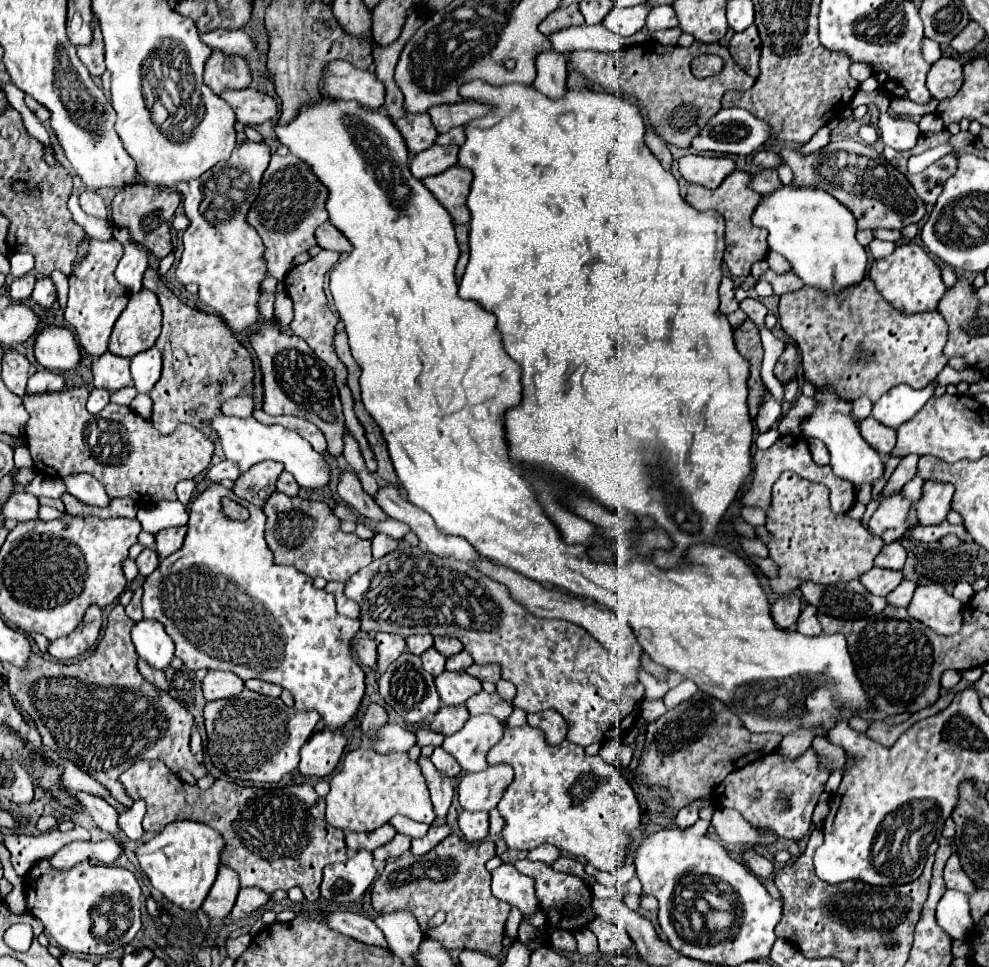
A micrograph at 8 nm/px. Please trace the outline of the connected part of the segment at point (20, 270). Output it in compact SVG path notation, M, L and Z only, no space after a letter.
M14 254L12 258L10 258L10 274L14 276L14 278L20 278L20 276L24 276L24 274L28 274L30 270L34 268L34 258L32 258L32 254Z

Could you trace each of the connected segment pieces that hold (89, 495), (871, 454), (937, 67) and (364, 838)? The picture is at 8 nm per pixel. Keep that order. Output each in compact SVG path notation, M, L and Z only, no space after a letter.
M84 472L82 474L70 474L70 476L64 476L62 482L66 486L66 492L84 504L102 508L110 502L110 498L104 492L104 486L98 484L94 480L94 476L90 476L90 474L84 474Z
M816 390L816 400L820 402L820 408L808 416L808 420L804 420L802 424L802 434L804 436L812 436L812 438L820 438L832 456L832 470L838 478L852 482L856 488L862 488L864 484L874 486L882 476L884 476L884 462L880 460L878 452L872 450L860 436L858 432L858 424L854 422L850 410L852 404L846 400L840 400L834 392L828 390Z
M942 56L936 64L932 64L926 86L936 100L944 100L944 98L954 96L960 90L962 82L964 82L962 64L954 58Z
M386 824L374 832L348 832L346 834L346 846L352 852L358 852L358 850L374 852L376 848L390 842L394 836L396 836L396 828L392 824Z

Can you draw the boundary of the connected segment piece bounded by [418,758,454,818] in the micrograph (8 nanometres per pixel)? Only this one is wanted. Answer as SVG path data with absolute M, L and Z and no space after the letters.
M420 758L420 768L422 774L426 778L426 784L430 788L430 796L432 796L432 804L434 804L434 812L436 818L446 818L452 798L454 798L454 780L446 778L444 774L440 774L428 758Z

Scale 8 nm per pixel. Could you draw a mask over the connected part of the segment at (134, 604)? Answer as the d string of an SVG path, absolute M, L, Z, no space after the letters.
M136 588L136 590L134 590L134 598L132 598L132 600L130 600L130 604L126 606L126 614L128 614L134 622L138 622L138 620L142 618L140 598L142 598L142 588Z

